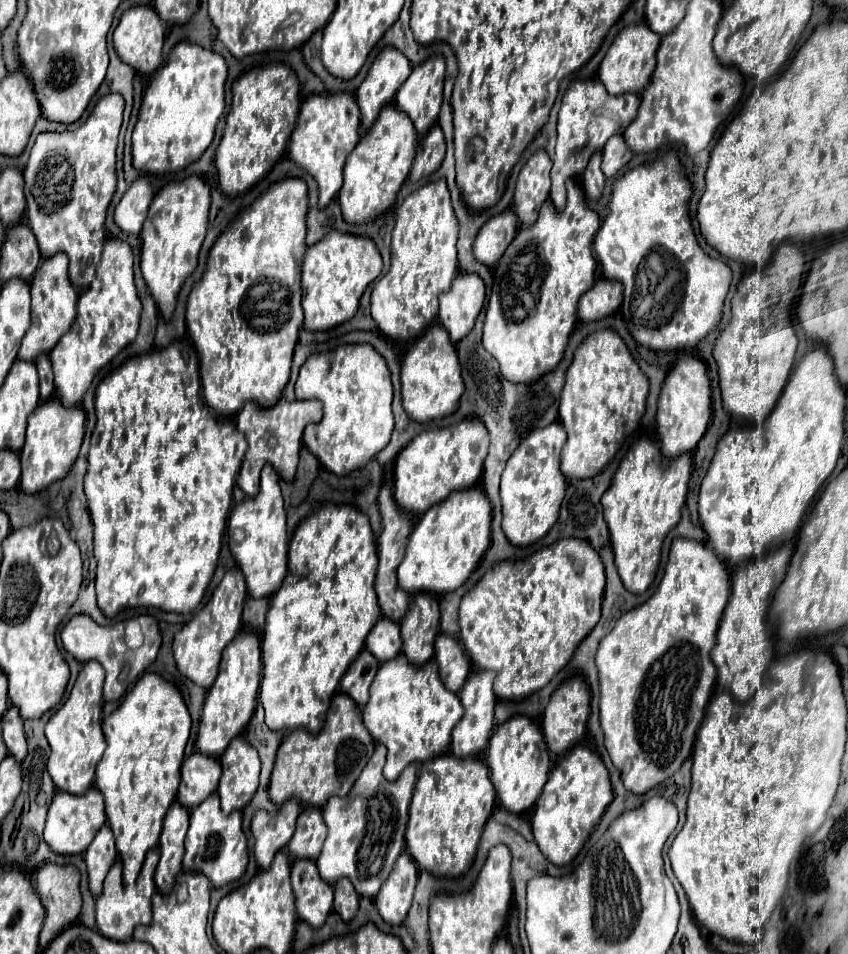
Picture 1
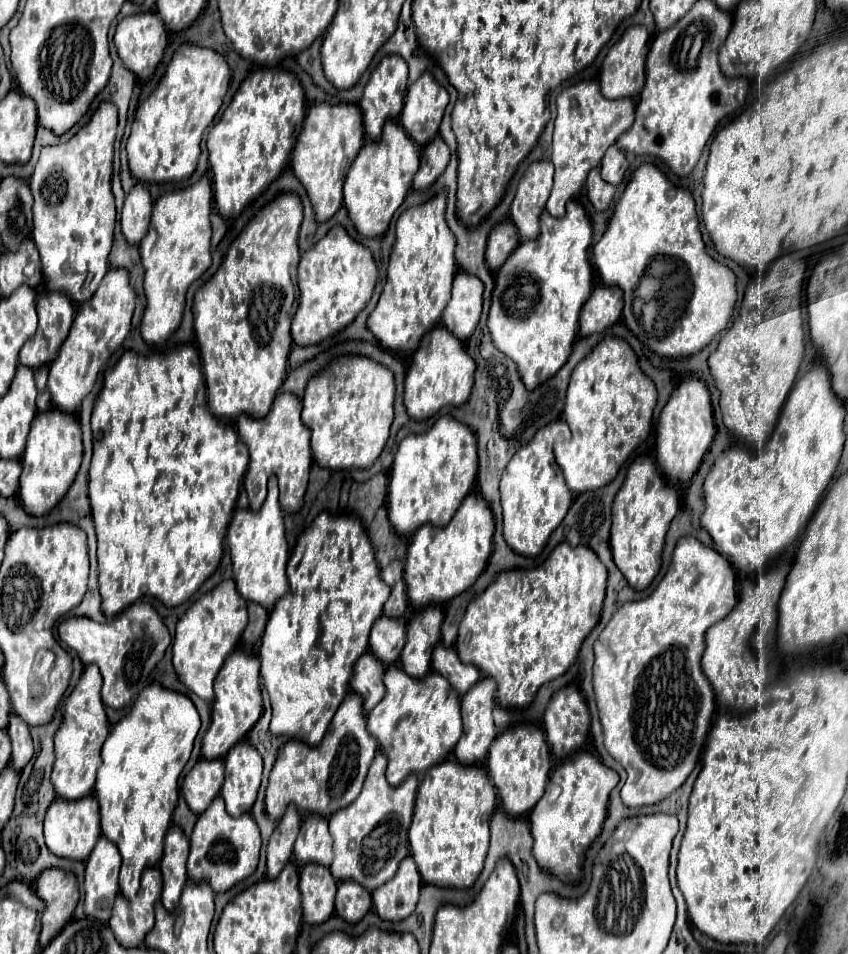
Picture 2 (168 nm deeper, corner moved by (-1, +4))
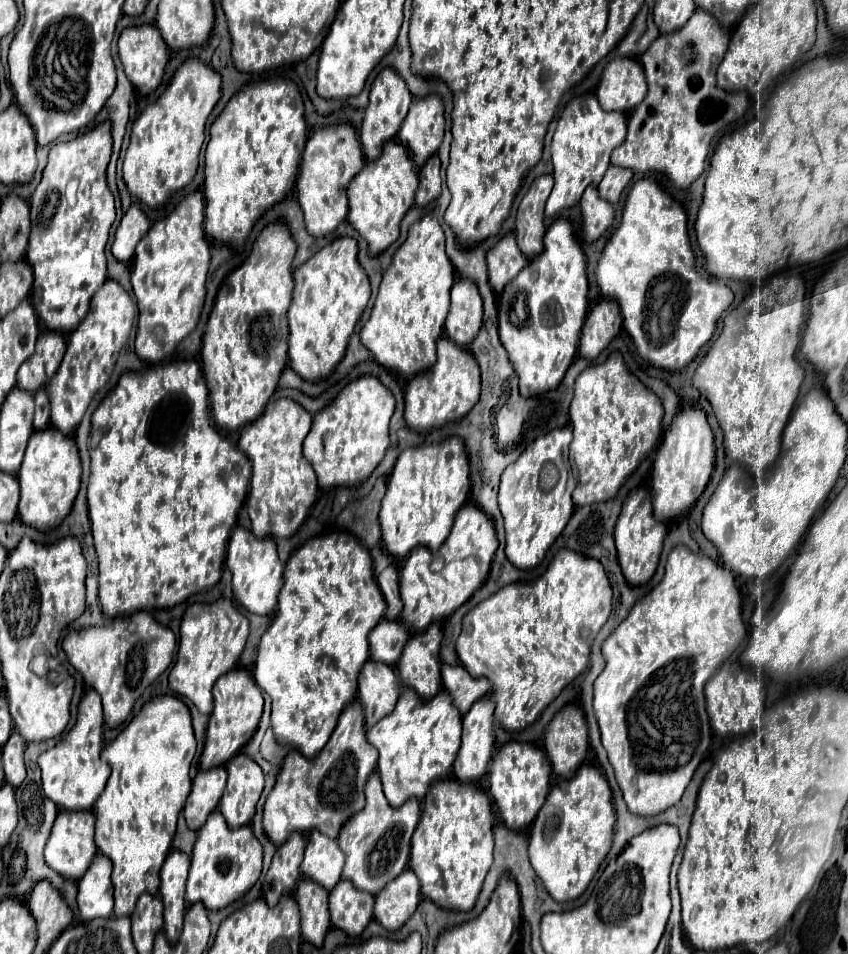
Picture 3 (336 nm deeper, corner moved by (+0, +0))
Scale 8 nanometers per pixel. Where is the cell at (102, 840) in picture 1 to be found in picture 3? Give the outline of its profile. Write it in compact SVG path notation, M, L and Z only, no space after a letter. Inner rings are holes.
M98 853L86 871L86 875L78 881L78 911L82 921L90 919L106 919L112 917L112 863L108 857Z

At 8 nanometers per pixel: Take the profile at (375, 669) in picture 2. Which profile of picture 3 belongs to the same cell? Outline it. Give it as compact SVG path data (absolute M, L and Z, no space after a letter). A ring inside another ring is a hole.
M372 659L364 663L358 677L358 699L362 703L368 729L392 713L400 697L400 689L402 685L388 665L380 665Z

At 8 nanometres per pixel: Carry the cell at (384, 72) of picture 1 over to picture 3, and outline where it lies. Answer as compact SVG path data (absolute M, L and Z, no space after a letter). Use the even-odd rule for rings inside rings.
M384 69L372 83L370 89L370 103L364 111L364 121L360 127L360 143L364 149L364 155L368 161L374 161L376 157L380 157L380 145L384 145L384 141L392 141L410 109L412 103L412 95L406 87L406 83L402 81L402 77L394 71L394 69Z

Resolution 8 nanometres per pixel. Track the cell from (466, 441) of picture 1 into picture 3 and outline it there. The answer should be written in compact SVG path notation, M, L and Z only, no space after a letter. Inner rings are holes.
M450 437L440 445L418 445L404 449L398 455L394 471L388 479L388 489L378 513L382 549L398 559L404 559L416 545L440 549L454 525L456 511L466 503L468 493L468 455L458 437Z

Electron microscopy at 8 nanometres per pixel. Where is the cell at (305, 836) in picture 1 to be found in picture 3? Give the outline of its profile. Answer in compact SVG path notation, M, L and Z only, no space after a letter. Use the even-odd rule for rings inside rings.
M312 831L308 835L308 845L302 861L304 877L332 891L340 881L342 867L344 867L344 853L340 853L336 839L330 839L330 837L324 837L322 833Z

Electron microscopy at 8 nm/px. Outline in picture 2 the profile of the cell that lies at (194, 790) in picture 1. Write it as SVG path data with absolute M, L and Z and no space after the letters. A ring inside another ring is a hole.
M199 759L195 767L185 775L181 791L193 813L203 813L209 803L219 795L223 773L225 765L221 759Z

